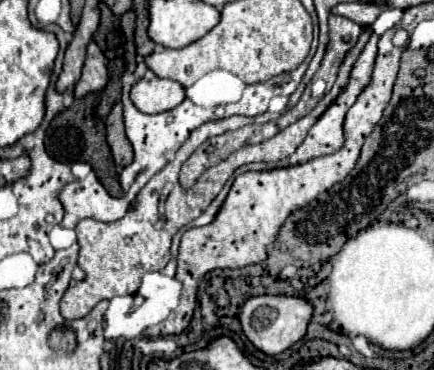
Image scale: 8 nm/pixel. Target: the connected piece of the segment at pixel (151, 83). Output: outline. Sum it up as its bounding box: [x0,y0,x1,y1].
[130,76,186,114]

